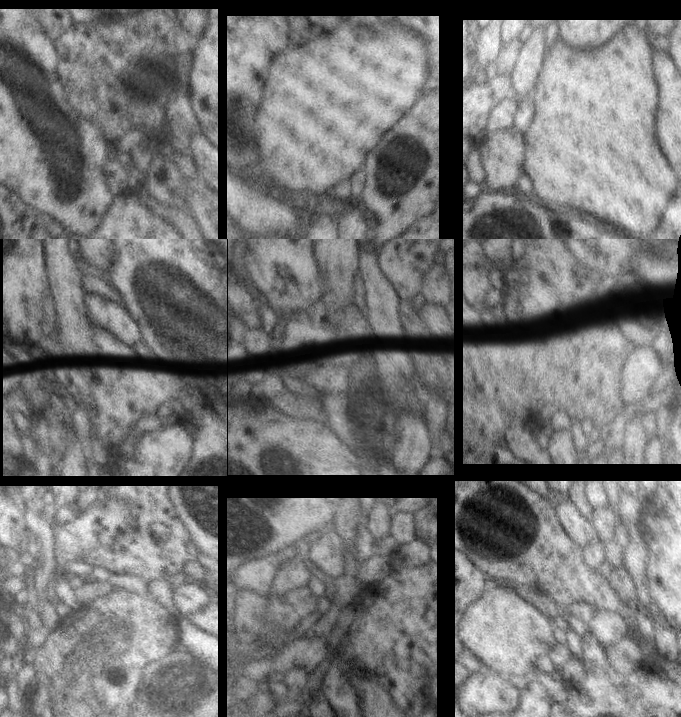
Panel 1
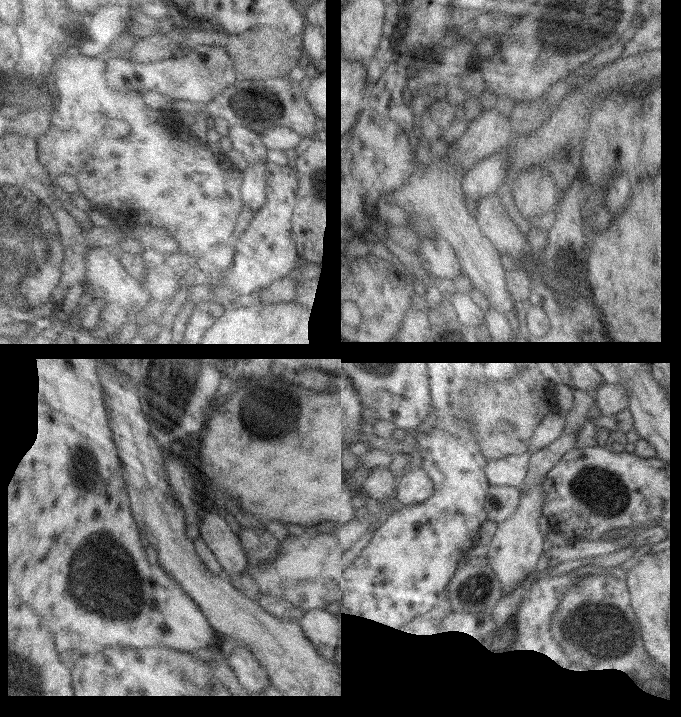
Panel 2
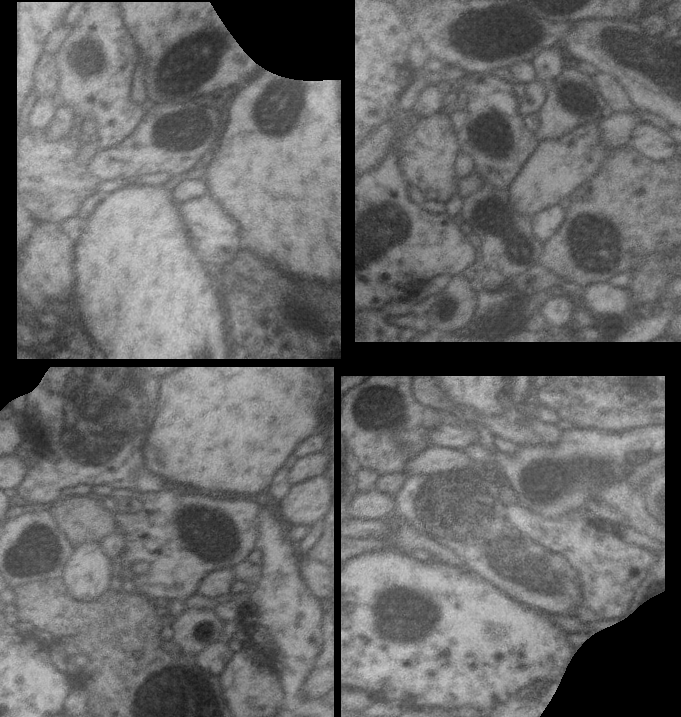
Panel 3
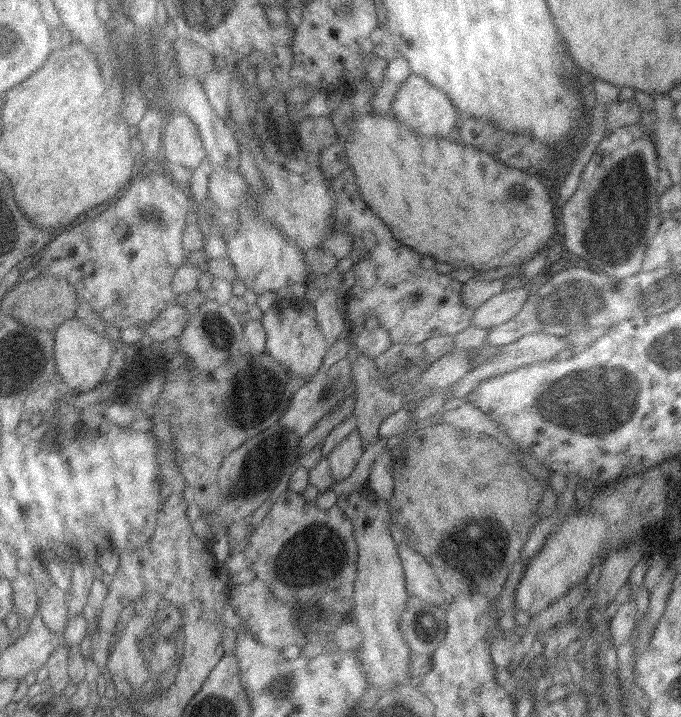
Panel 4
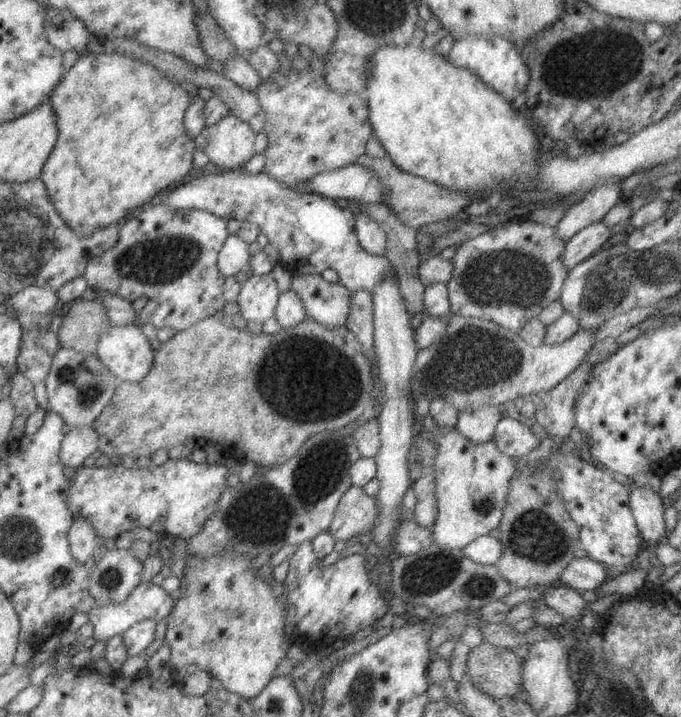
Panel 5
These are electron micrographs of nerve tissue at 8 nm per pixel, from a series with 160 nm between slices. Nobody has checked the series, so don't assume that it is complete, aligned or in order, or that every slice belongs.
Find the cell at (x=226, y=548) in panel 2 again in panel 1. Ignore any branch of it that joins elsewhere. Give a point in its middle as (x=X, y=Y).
(x=95, y=244)

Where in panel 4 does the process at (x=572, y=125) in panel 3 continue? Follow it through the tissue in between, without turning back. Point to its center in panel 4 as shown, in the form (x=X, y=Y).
(x=347, y=455)

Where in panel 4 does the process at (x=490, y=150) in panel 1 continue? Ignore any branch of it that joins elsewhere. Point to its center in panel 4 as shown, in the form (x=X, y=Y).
(x=183, y=142)

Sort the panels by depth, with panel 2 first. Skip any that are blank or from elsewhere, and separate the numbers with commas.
2, 4, 3, 5, 1

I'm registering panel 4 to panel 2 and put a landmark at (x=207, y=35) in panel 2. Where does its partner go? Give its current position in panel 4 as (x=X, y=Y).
(x=102, y=328)

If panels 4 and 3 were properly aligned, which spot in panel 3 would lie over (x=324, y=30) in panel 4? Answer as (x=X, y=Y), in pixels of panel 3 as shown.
(x=155, y=142)

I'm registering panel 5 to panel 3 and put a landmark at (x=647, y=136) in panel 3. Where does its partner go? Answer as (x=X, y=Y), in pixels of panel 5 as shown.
(x=493, y=434)

